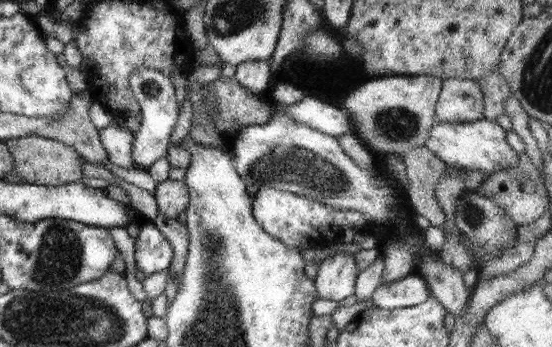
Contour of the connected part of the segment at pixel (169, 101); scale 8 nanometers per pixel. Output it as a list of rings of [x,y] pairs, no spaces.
[[[149,66],[140,67],[130,75],[132,92],[140,105],[141,121],[139,129],[134,134],[134,148],[132,151],[133,167],[147,169],[155,161],[166,157],[171,146],[170,137],[173,133],[180,112],[179,103],[175,98],[175,85],[171,76]]]

